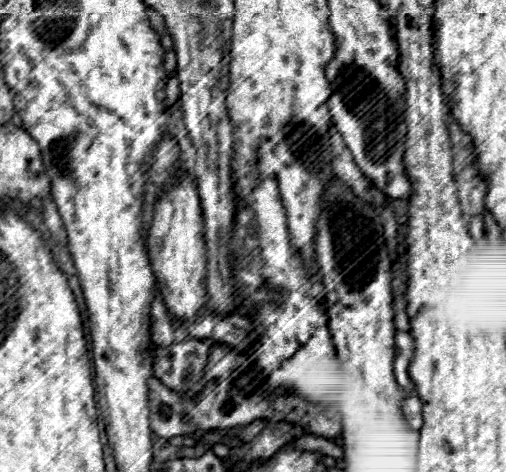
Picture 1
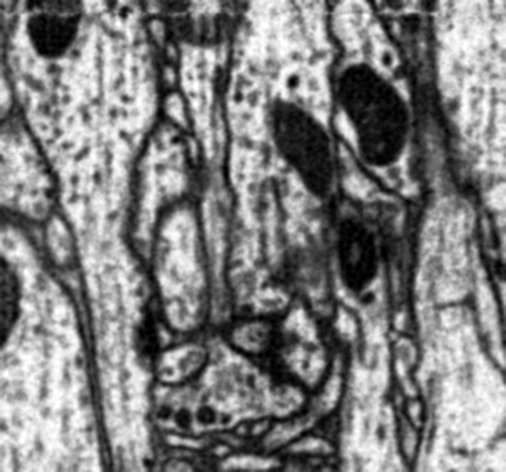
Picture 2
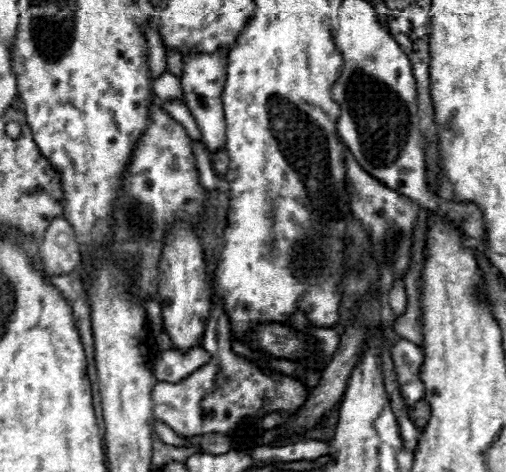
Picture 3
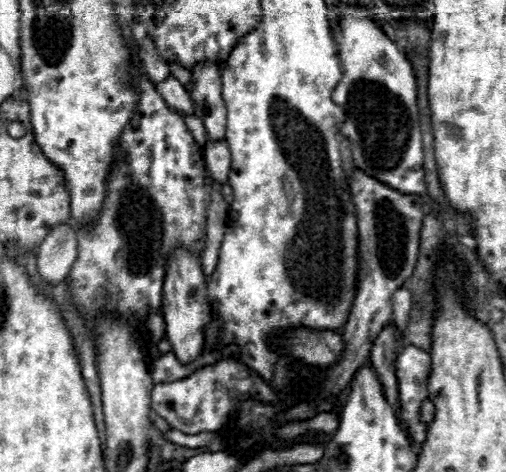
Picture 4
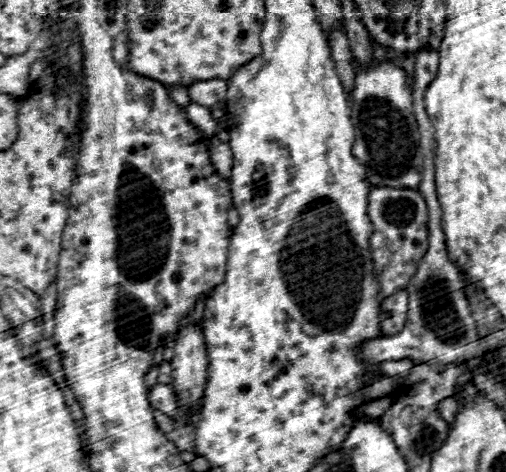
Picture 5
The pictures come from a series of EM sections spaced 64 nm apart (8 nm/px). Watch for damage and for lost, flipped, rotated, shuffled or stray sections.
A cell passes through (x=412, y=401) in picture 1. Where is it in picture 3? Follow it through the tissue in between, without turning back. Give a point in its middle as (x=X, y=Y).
(x=420, y=416)

